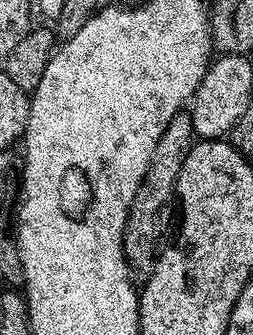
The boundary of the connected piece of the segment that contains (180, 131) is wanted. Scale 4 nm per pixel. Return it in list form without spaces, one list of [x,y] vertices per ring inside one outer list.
[[[182,109],[171,119],[167,129],[163,129],[163,137],[159,137],[159,145],[155,145],[155,153],[151,153],[151,161],[147,165],[147,173],[139,185],[125,222],[125,239],[159,239],[157,218],[165,206],[170,206],[177,189],[179,169],[183,169],[183,161],[187,161],[187,153],[193,148],[195,136],[193,122],[188,110]]]

